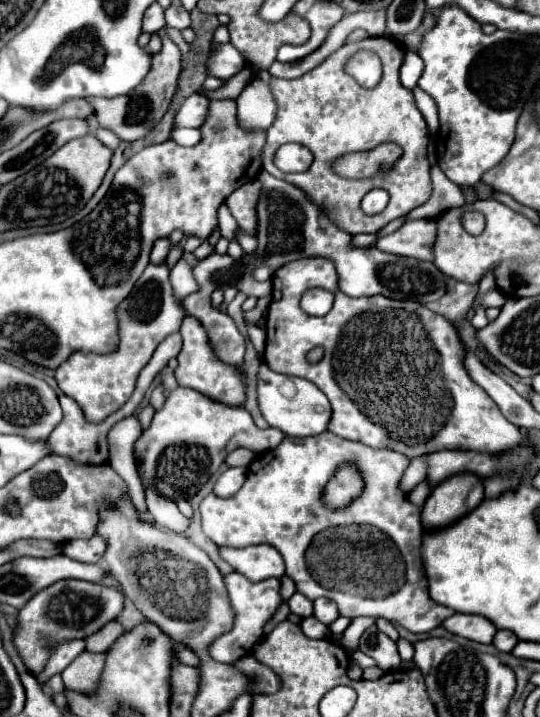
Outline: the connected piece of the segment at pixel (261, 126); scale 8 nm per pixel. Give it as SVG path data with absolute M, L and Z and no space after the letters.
M257 73L237 97L237 121L247 131L267 131L275 121L277 103L269 89L271 75Z

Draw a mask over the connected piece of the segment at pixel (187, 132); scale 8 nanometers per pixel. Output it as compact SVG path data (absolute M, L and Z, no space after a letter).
M175 129L173 141L179 145L185 145L185 147L193 147L201 141L201 131L199 129Z

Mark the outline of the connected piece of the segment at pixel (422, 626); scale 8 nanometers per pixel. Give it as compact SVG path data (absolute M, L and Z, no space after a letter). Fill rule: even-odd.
M321 433L315 437L285 437L279 447L257 455L257 459L249 465L247 481L237 495L229 499L207 495L201 501L201 527L203 533L217 545L273 545L283 555L287 575L297 583L297 591L311 601L317 597L335 601L339 605L339 613L345 617L383 617L387 621L399 623L411 633L429 633L455 611L431 601L427 593L427 579L419 551L423 533L421 507L413 505L407 499L407 493L401 489L401 477L407 465L409 457L397 451L373 449L357 441L341 439L335 433ZM343 463L353 463L357 467L363 477L363 489L351 501L351 505L343 509L329 509L321 497L327 481Z

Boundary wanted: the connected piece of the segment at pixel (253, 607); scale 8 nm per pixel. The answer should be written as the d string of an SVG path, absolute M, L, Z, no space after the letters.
M233 571L231 575L225 577L225 585L229 591L229 599L231 599L231 607L235 609L235 625L229 633L221 635L213 645L211 645L211 655L221 661L221 663L235 663L239 657L249 655L255 647L255 643L263 637L263 627L265 623L273 617L273 613L279 609L279 605L283 603L283 597L279 593L281 589L281 581L279 579L265 579L265 581L249 581L245 579L241 573Z

